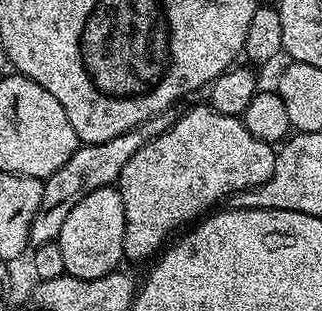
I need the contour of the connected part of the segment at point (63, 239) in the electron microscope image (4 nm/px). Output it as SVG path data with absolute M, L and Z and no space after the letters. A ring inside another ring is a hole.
M103 186L78 200L70 216L62 224L58 239L62 248L65 274L73 274L82 280L104 278L121 265L124 258L124 209L119 189Z

